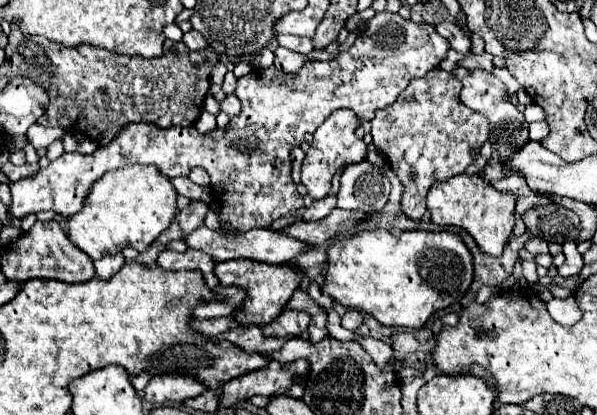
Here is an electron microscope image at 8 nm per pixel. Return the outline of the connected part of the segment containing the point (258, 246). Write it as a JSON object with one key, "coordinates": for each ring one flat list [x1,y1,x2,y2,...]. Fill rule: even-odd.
{"coordinates":[[201,225,193,233,189,233,185,237,185,243,191,249,201,249,201,251,213,255,215,261,248,258,264,263,275,263,275,265,293,259,297,253,301,253,301,251,305,251,309,247,309,245,305,245,301,241,291,239,291,237,289,239,283,239,281,233,277,233,277,231,273,231,271,228,254,228,246,232,245,235,223,236,215,233,215,231,211,231,211,229,207,229,205,225]]}

